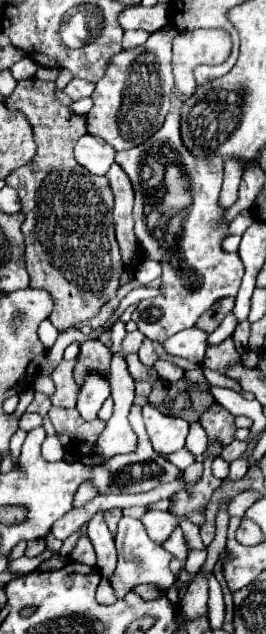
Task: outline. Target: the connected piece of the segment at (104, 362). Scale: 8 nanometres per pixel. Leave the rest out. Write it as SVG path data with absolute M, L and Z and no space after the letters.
M86 340L80 344L80 354L74 366L74 378L80 384L84 374L88 372L102 372L108 374L112 352L100 340Z

